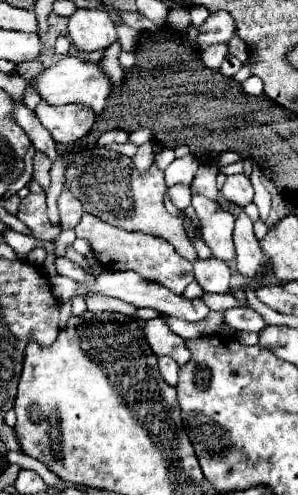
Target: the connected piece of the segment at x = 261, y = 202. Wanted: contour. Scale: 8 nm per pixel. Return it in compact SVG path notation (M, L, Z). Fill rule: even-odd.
M249 158L249 161L252 165L250 179L255 190L253 202L258 207L260 219L264 221L265 218L267 218L267 214L269 213L269 210L271 208L271 195L261 182L260 176L262 172L259 165L251 158Z

